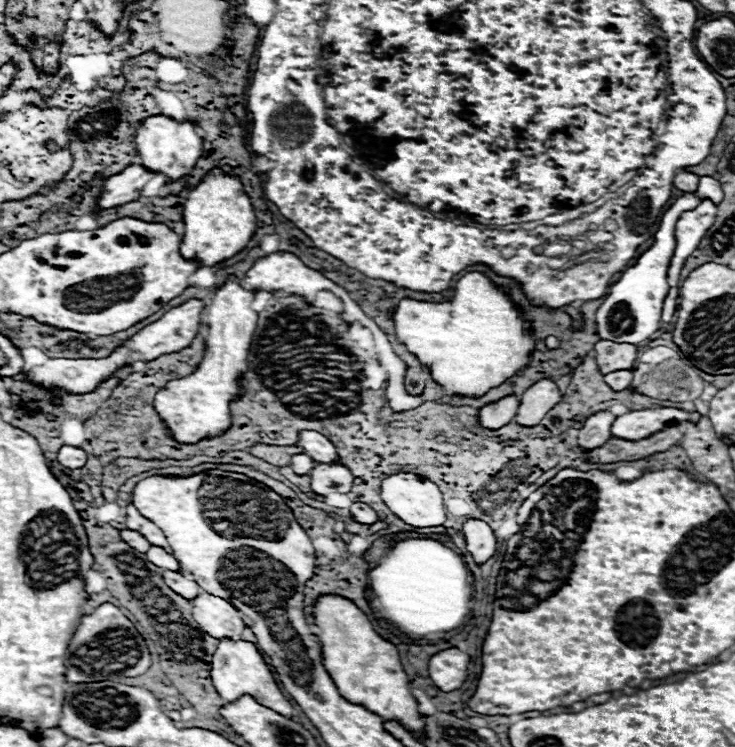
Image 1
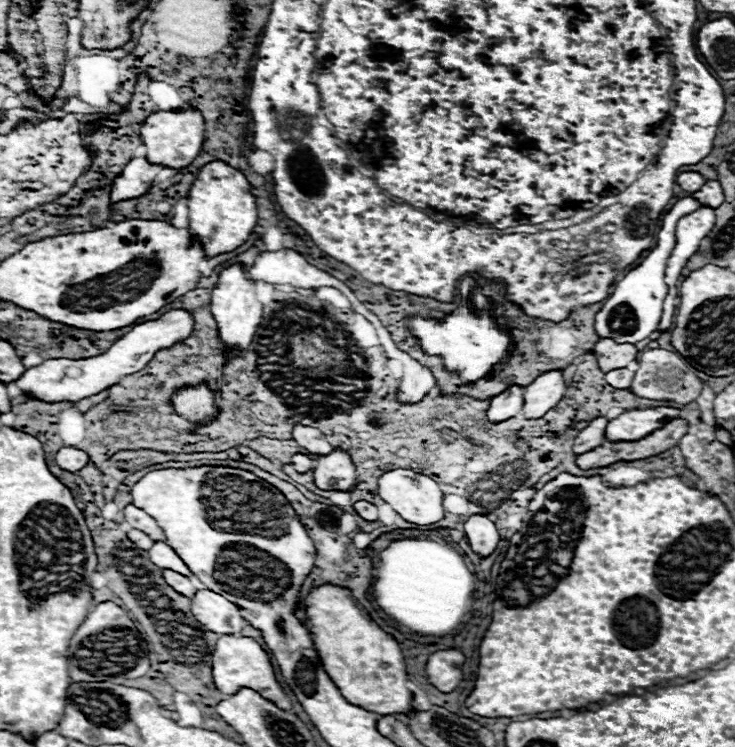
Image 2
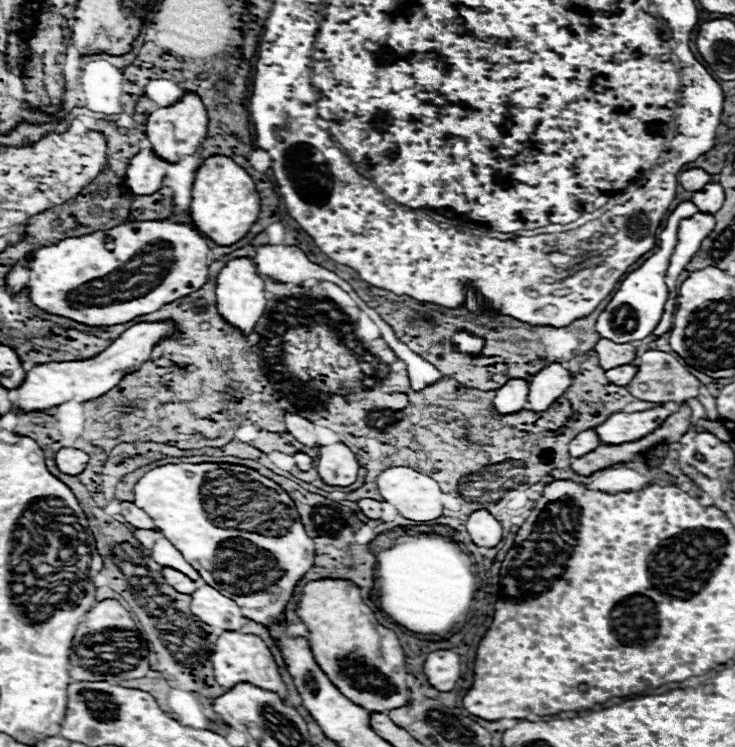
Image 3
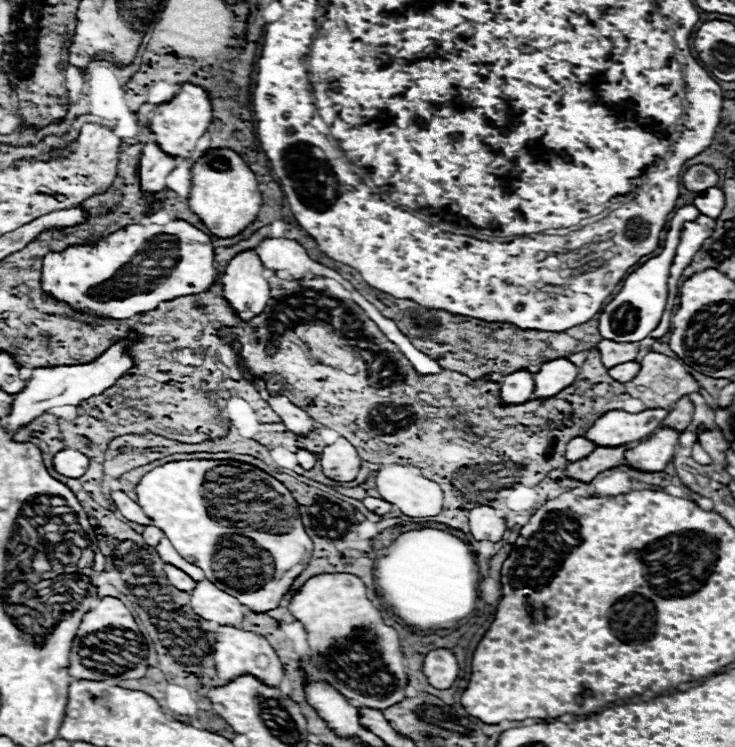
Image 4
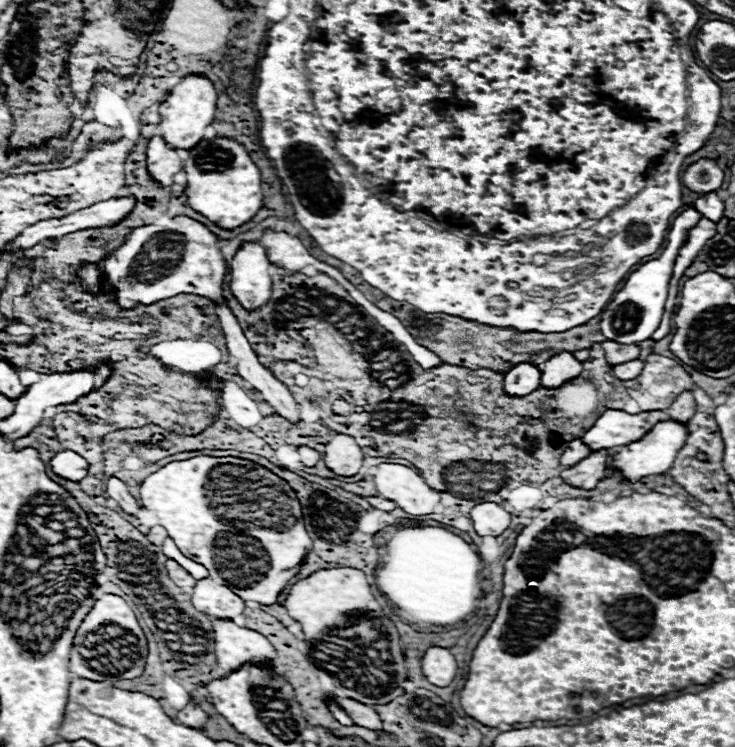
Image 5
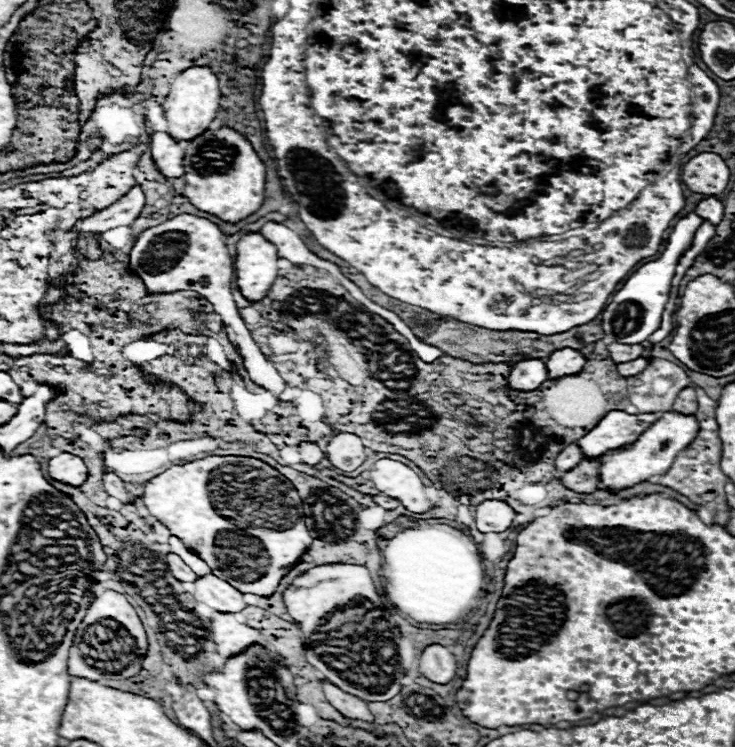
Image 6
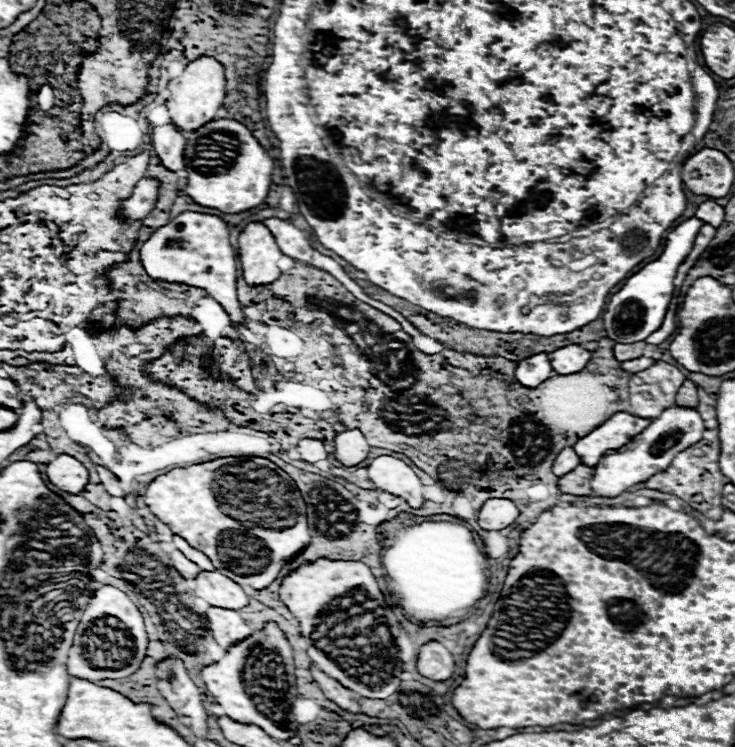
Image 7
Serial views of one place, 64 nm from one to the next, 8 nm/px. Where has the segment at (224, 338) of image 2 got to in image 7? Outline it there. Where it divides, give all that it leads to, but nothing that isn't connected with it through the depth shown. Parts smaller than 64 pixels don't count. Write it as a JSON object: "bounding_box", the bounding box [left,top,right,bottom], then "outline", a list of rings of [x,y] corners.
{"bounding_box":[238,222,282,288],"outline":[[[250,222],[244,228],[238,236],[238,258],[242,278],[250,288],[268,286],[280,276],[278,260],[282,258],[282,252],[264,224]]]}

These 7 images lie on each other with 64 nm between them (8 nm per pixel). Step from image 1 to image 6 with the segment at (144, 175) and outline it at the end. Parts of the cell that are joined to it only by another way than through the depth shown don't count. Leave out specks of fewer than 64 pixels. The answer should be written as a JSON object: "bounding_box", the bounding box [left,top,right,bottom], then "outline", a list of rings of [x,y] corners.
{"bounding_box":[150,132,184,178],"outline":[[[156,132],[150,138],[150,154],[154,166],[166,178],[178,178],[184,174],[184,146],[176,142],[168,132]]]}

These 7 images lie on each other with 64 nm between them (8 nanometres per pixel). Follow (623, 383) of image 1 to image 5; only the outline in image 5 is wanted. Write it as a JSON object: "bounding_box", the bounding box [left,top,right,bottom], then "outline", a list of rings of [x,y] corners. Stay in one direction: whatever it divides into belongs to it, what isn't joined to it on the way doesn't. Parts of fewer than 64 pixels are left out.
{"bounding_box":[612,360,644,380],"outline":[[[632,360],[632,362],[624,362],[624,364],[618,364],[612,368],[612,372],[616,374],[616,378],[620,380],[632,380],[640,374],[640,370],[644,368],[644,362],[642,360]]]}

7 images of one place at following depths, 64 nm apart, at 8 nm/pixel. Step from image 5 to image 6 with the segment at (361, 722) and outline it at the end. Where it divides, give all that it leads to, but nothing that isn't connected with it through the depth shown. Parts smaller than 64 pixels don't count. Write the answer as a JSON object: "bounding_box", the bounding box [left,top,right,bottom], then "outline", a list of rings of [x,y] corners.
{"bounding_box":[324,682,374,722],"outline":[[[324,682],[324,694],[326,694],[326,700],[340,712],[344,714],[346,718],[352,718],[352,720],[364,720],[364,722],[374,722],[374,716],[372,712],[368,710],[368,704],[360,698],[354,698],[352,694],[344,694],[340,688],[336,688],[334,684],[330,682]]]}

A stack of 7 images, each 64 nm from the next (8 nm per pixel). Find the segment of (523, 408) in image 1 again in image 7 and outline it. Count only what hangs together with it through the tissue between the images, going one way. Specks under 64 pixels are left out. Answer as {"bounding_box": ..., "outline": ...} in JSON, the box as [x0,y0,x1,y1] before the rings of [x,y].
{"bounding_box":[550,346,590,374],"outline":[[[564,346],[552,352],[550,358],[552,358],[552,368],[556,374],[574,374],[588,364],[590,352],[584,350],[582,346]]]}

